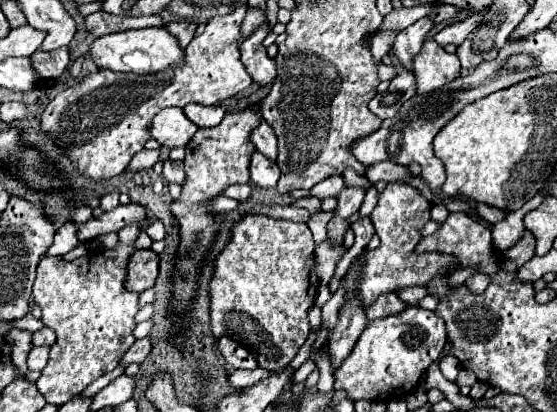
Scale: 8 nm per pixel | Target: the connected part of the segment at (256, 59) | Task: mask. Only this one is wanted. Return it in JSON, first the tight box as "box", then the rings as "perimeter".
{"box":[241,17,275,87],"perimeter":[[[265,17],[263,25],[241,41],[241,61],[259,87],[265,87],[275,79],[275,61],[269,59],[267,49],[263,45],[267,33],[269,33],[269,21]]]}

